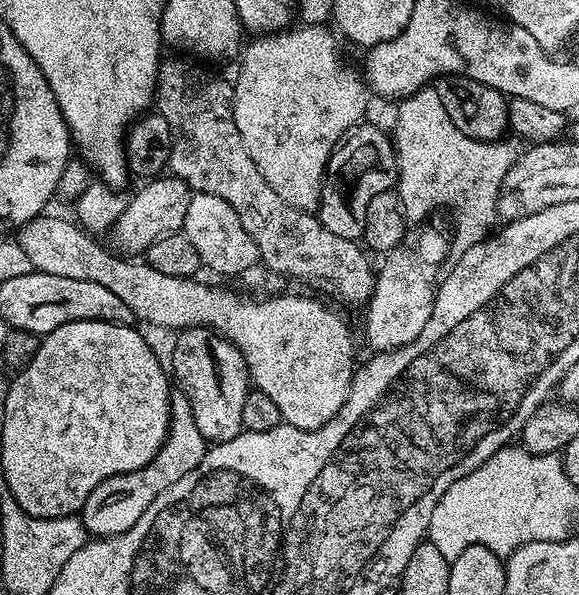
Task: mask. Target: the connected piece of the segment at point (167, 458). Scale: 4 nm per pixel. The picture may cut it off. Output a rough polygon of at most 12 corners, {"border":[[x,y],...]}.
{"border":[[181,390],[156,458],[110,476],[80,519],[94,538],[124,534],[204,458]]}

